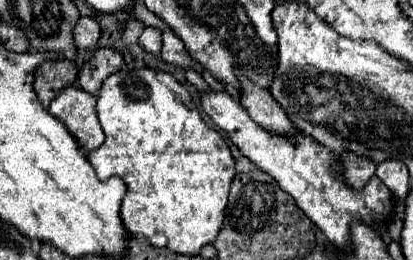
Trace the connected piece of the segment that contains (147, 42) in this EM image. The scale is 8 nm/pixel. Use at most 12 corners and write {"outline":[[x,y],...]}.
{"outline":[[145,27],[139,37],[143,51],[161,53],[161,31]]}

